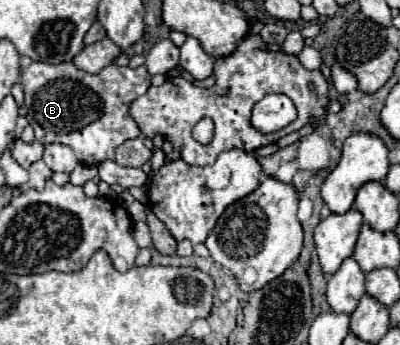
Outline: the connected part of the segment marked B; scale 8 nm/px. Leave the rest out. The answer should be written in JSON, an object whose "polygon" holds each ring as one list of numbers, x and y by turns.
{"polygon":[[31,61,21,71,21,83,27,121,35,129,35,139,43,145,69,145,81,163,99,165,107,159,115,159,115,149,121,143,139,137,139,127,127,107,151,87,151,75,145,65,131,69,111,63,101,73,91,75,77,69,73,63,53,65]]}

